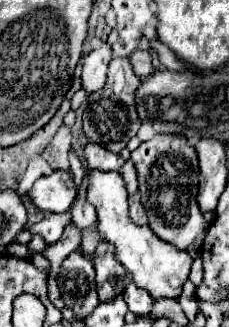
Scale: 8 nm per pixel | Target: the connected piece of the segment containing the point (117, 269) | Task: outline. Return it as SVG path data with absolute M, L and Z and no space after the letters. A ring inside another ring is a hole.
M100 243L94 251L94 269L96 269L96 291L100 297L100 303L114 301L118 295L126 289L126 271L116 263L116 257L112 255L110 243Z

